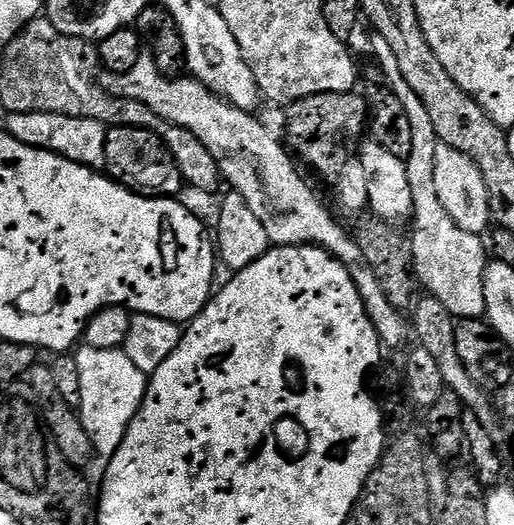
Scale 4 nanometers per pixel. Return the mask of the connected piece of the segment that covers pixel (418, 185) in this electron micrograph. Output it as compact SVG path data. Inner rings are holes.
M373 35L372 52L376 55L376 64L380 67L379 75L386 81L386 87L402 102L406 118L410 118L410 131L414 144L410 146L406 165L410 191L413 195L413 212L410 219L410 239L413 244L413 266L417 279L438 302L456 318L480 318L485 315L483 300L484 272L489 264L486 244L477 233L462 230L438 202L438 189L434 186L434 150L437 146L434 122L422 106L422 98L402 78L394 50L390 50L386 38ZM485 256L485 257L484 257Z

